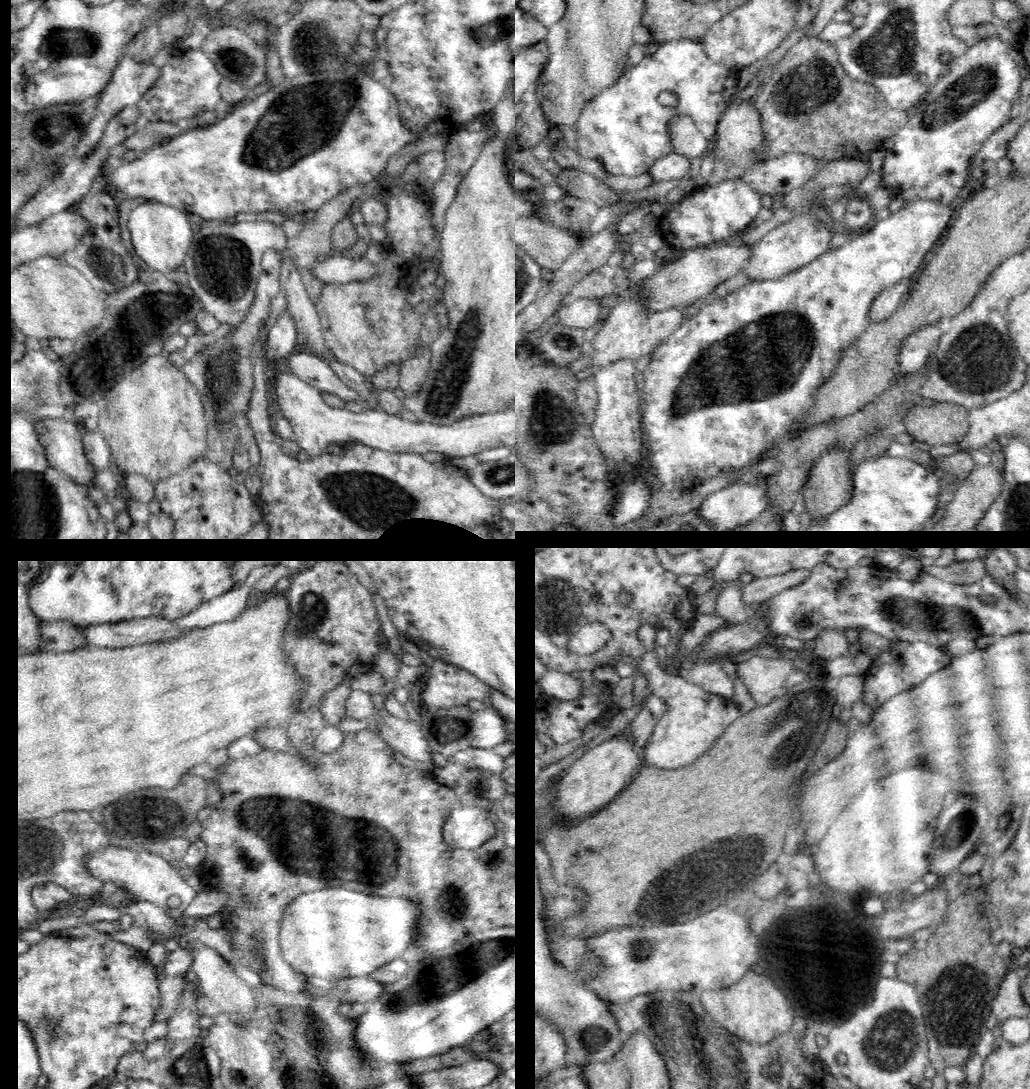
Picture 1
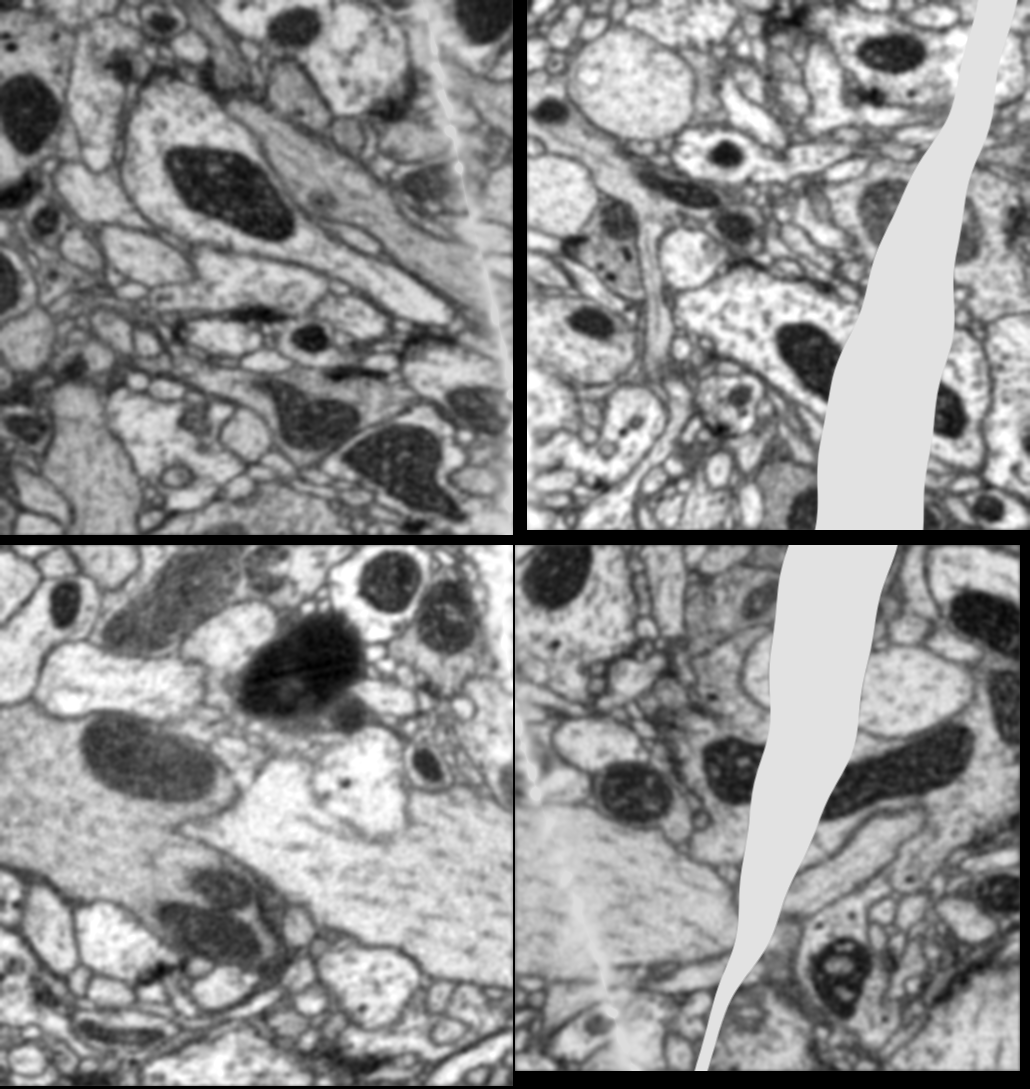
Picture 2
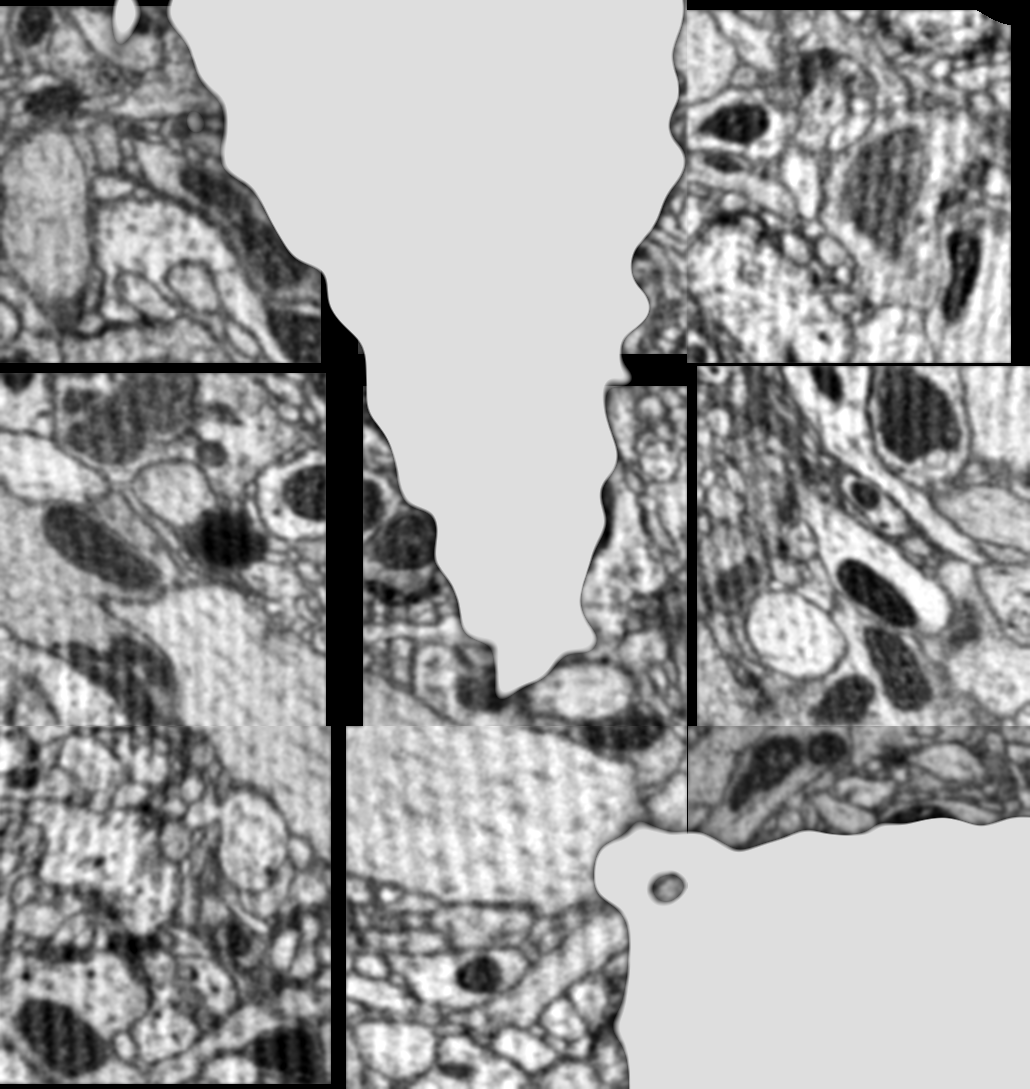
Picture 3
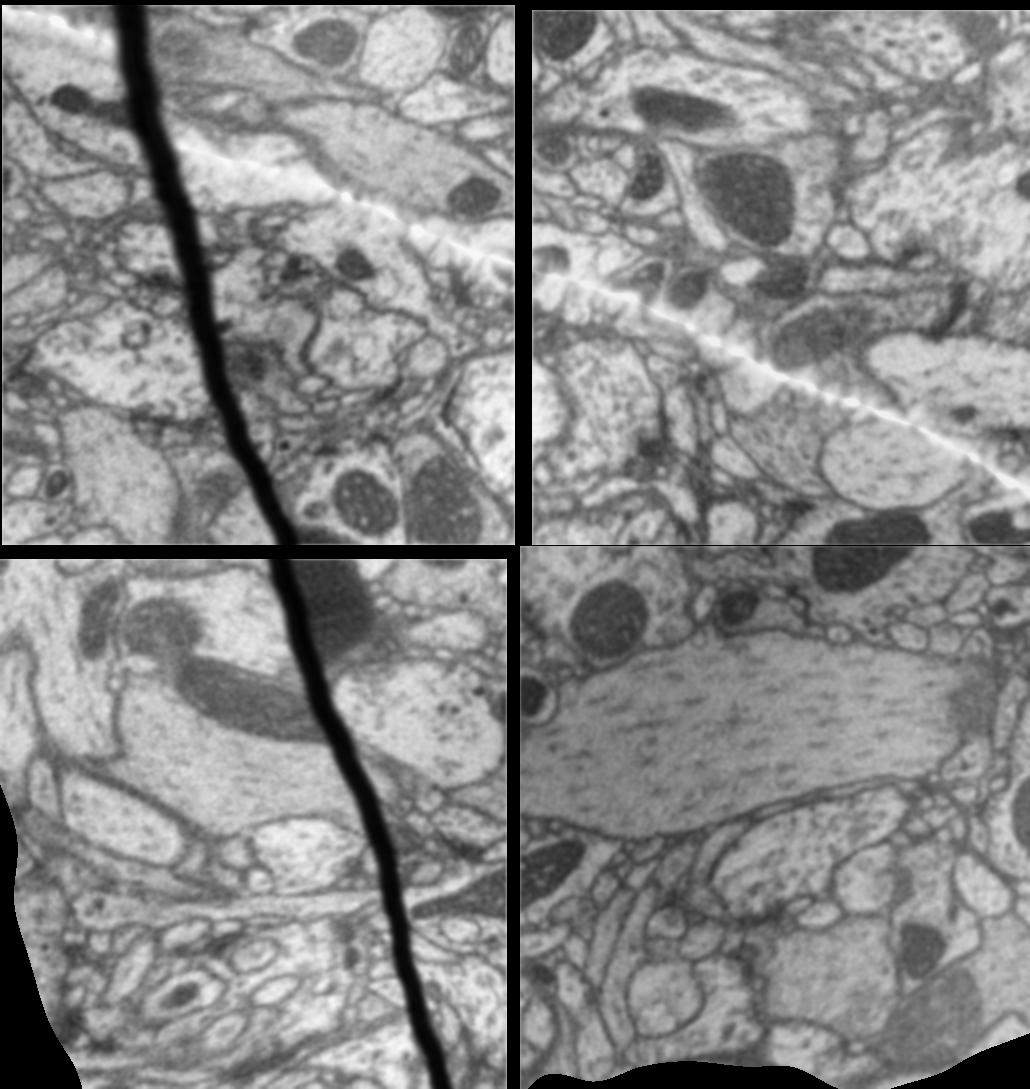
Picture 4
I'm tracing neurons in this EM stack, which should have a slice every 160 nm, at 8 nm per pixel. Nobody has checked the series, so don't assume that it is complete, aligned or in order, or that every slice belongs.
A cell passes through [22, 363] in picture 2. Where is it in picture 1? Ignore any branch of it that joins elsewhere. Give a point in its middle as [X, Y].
[549, 246]

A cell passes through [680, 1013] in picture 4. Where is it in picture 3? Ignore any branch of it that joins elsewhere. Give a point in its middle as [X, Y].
[399, 1051]

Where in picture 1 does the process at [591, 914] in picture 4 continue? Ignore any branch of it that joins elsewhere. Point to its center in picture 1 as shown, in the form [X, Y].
[962, 573]

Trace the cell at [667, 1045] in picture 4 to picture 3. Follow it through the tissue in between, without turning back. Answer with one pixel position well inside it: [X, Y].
[474, 1086]

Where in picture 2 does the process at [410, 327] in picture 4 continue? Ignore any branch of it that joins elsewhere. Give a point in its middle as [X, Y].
[407, 458]

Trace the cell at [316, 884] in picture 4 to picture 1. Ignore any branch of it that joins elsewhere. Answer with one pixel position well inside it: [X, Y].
[695, 719]

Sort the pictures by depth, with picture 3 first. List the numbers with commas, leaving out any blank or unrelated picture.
3, 2, 1, 4

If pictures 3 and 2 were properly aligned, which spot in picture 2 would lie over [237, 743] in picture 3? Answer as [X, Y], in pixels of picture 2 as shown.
[338, 927]

